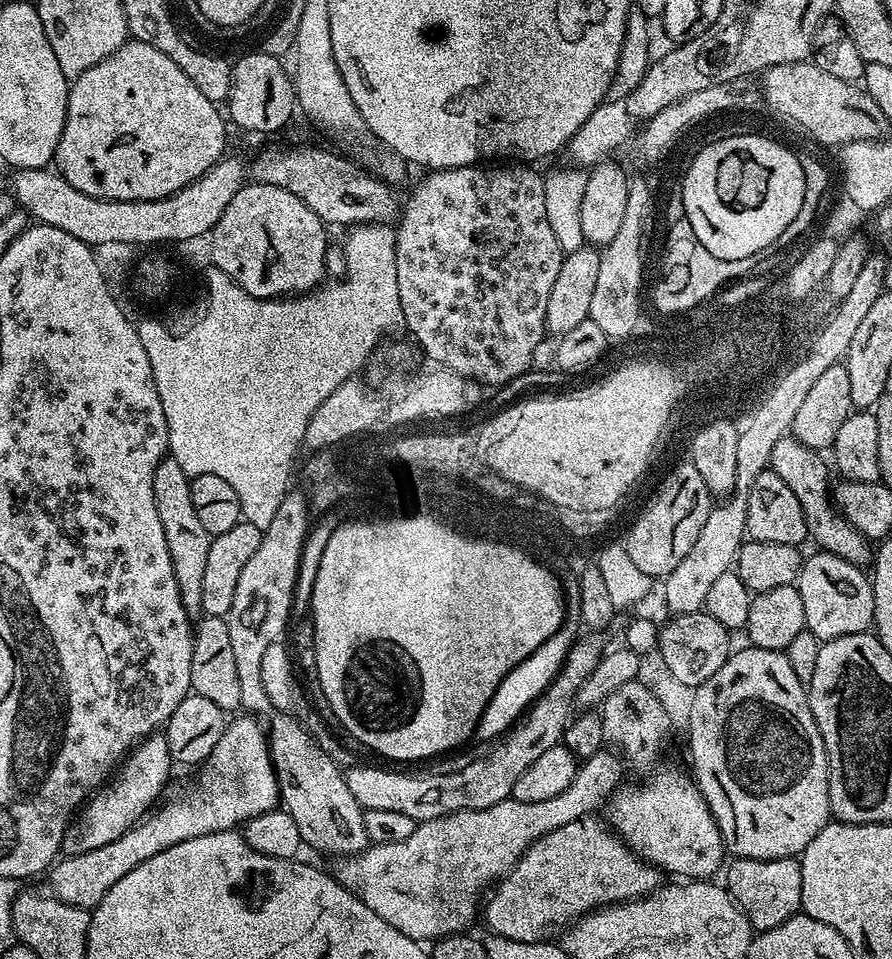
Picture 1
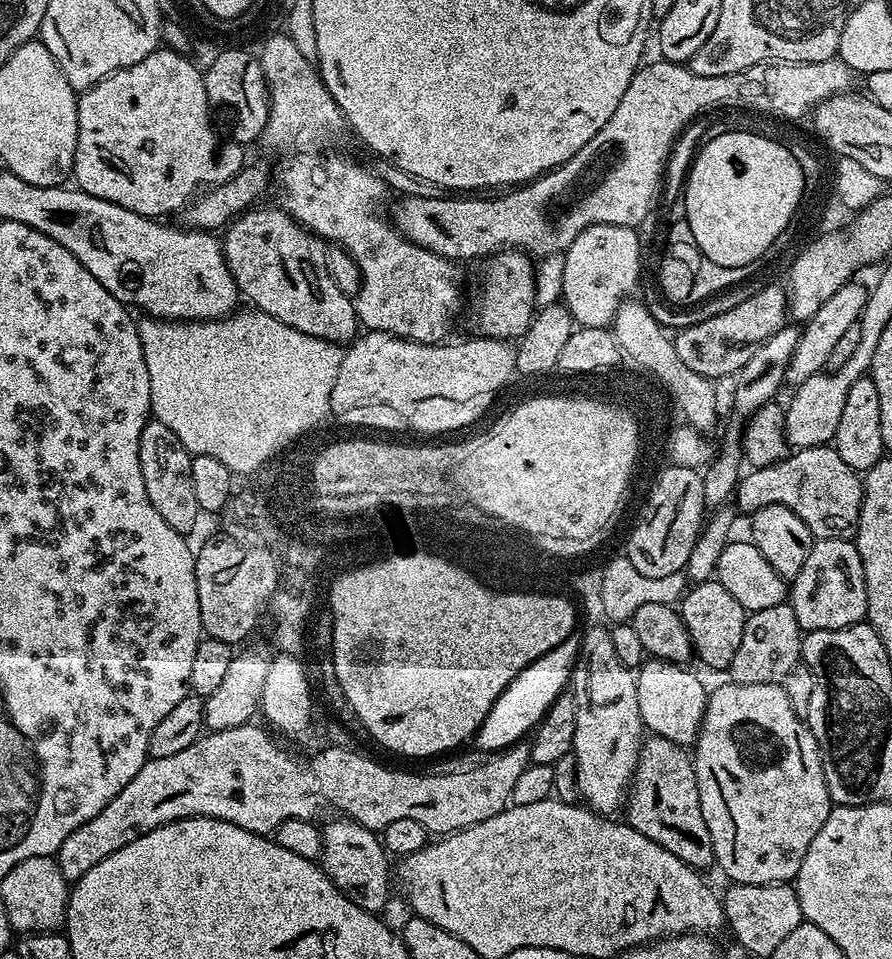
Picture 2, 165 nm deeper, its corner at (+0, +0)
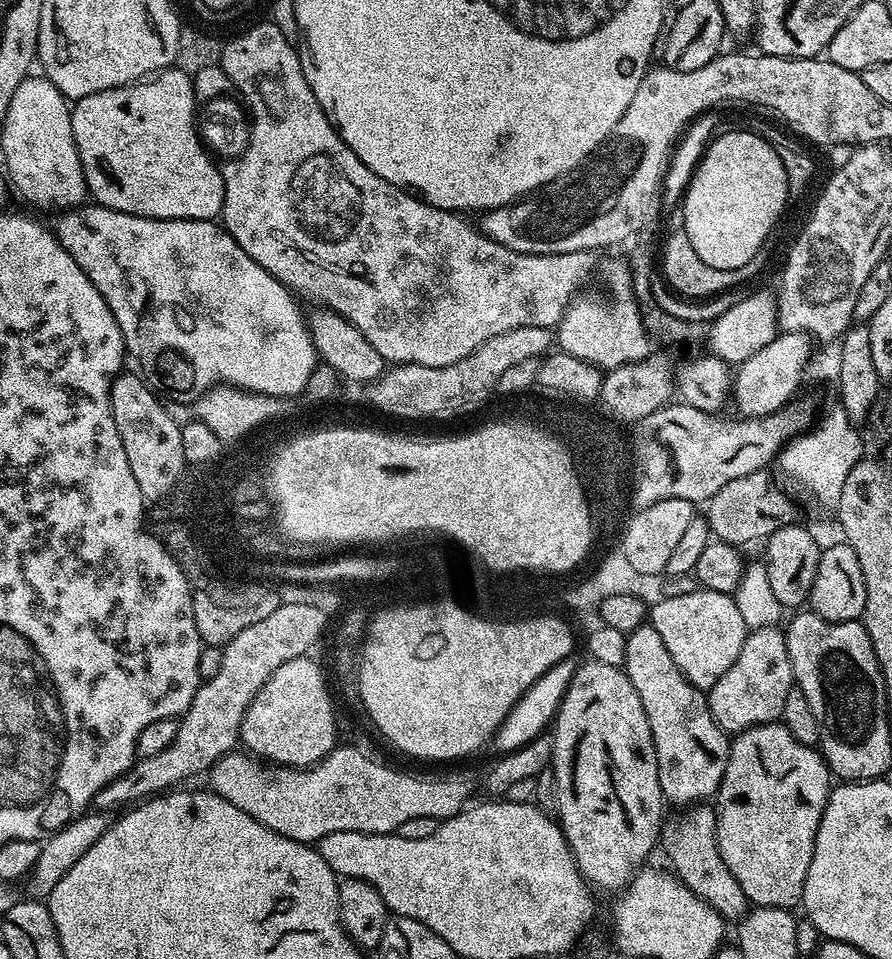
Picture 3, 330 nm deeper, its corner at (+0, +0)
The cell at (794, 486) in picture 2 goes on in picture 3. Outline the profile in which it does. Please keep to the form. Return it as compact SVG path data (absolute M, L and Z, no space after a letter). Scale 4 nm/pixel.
M767 471L754 474L742 474L742 478L734 478L734 482L726 482L718 494L714 494L706 504L706 515L710 521L712 535L715 539L745 546L755 540L763 541L792 512L792 504L788 496L768 477Z

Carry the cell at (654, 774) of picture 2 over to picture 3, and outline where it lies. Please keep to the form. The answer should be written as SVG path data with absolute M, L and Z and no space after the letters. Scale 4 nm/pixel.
M708 804L691 807L686 816L676 822L676 828L663 833L664 844L673 873L679 877L691 892L710 905L728 922L738 922L747 915L750 905L742 886L734 874L727 869L726 862L718 850L716 811Z

